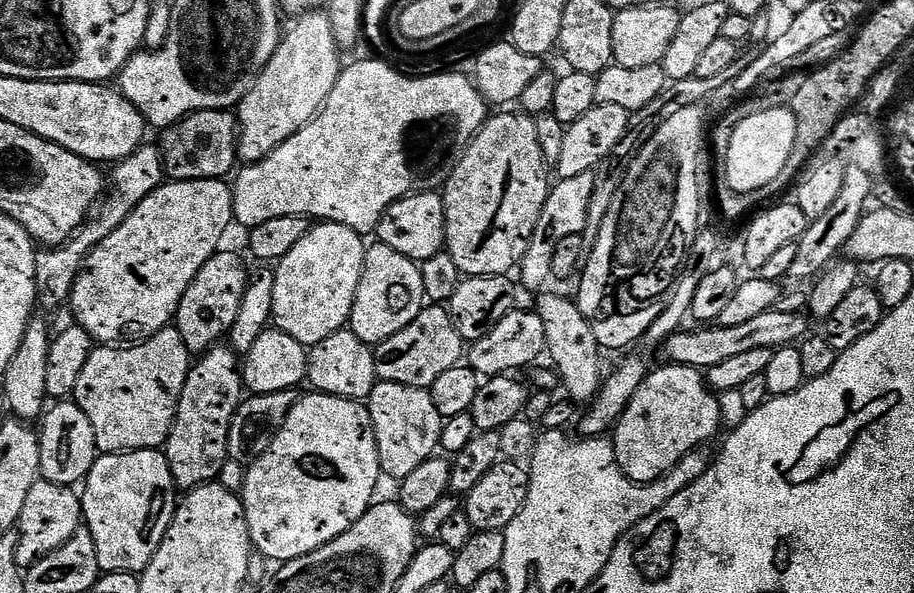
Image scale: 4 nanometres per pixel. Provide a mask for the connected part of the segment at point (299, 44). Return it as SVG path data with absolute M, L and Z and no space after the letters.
M327 11L306 12L293 24L296 25L289 32L287 29L283 33L281 42L274 50L270 62L266 62L262 74L258 74L254 86L240 99L239 105L235 109L234 115L238 125L236 155L241 161L244 160L245 165L256 164L262 158L266 158L275 148L282 146L282 142L286 142L286 138L290 138L298 130L302 130L308 125L320 113L330 90L334 90L340 77L342 52L336 47L336 39Z

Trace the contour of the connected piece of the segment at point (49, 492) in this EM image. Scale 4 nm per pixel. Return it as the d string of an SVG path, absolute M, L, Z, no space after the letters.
M43 478L37 480L34 486L30 486L30 494L26 494L26 503L22 505L22 514L18 525L20 537L16 547L18 566L22 570L27 570L31 564L38 562L46 554L58 550L58 546L70 542L70 538L80 527L82 527L82 500L77 489L66 484L55 484Z

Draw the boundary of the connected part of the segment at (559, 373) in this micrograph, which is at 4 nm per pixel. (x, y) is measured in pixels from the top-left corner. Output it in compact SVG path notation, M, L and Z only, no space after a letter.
M544 296L534 304L534 310L542 320L544 327L544 346L547 359L552 359L551 367L554 369L559 383L564 386L567 399L572 402L584 400L590 402L600 391L602 373L600 374L601 349L598 347L594 334L582 318L580 307L571 299L564 296Z

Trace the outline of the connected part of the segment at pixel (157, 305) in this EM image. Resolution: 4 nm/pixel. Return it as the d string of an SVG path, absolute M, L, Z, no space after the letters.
M223 179L194 181L173 180L171 182L165 182L161 184L158 190L154 190L149 194L109 236L102 238L102 242L94 245L91 252L84 258L82 270L78 274L78 278L72 287L72 299L70 301L70 309L72 308L73 314L76 315L75 323L79 325L79 327L85 328L86 331L91 334L93 341L99 342L104 346L124 346L129 342L139 342L147 337L153 336L155 332L160 332L173 323L178 306L182 302L182 298L186 294L190 282L194 282L198 270L202 270L202 266L206 261L221 251L223 244L220 243L223 242L224 235L228 232L228 227L233 227L232 188L224 184L226 183Z

